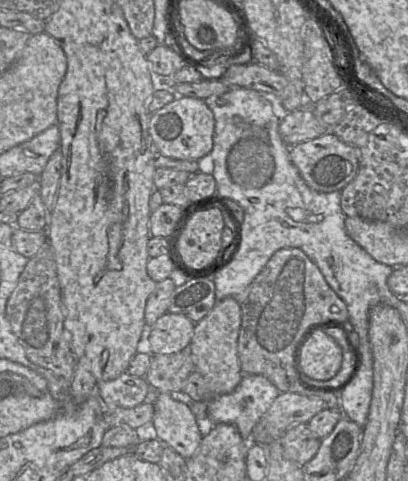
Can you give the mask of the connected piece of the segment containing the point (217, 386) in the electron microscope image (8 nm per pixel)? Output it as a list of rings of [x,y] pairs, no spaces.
[[[231,296],[216,301],[210,312],[194,325],[188,347],[194,371],[198,371],[209,382],[209,388],[216,396],[231,393],[242,379],[243,373],[237,355],[240,326],[241,307],[237,299]]]

